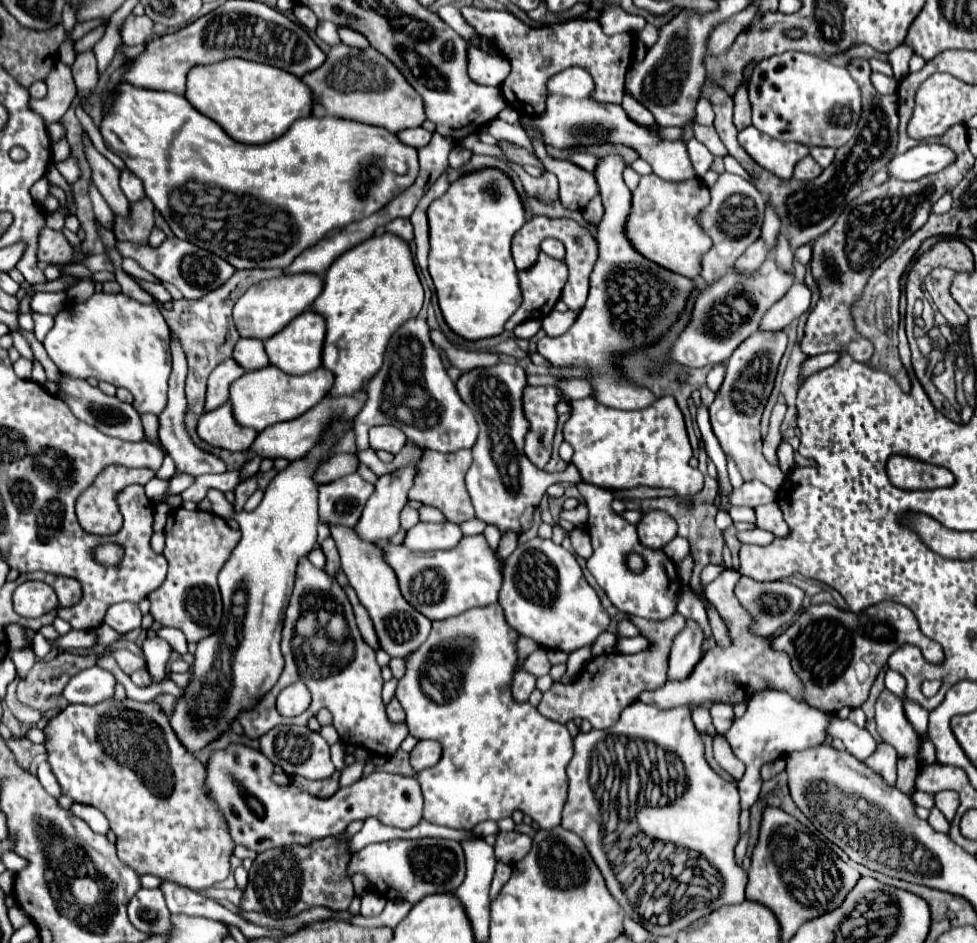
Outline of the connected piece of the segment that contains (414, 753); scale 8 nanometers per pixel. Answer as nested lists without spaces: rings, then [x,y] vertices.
[[[421,740],[410,753],[410,763],[414,771],[422,771],[426,767],[432,767],[440,761],[442,757],[442,747],[438,741]]]

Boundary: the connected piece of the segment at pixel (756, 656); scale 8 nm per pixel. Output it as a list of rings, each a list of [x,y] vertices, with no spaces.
[[[726,569],[724,573],[720,573],[720,577],[716,577],[704,589],[706,599],[718,609],[720,617],[726,621],[728,633],[732,637],[732,645],[726,649],[722,649],[722,647],[710,649],[700,659],[696,669],[692,671],[692,677],[688,677],[684,681],[668,681],[666,685],[662,685],[656,691],[644,691],[644,693],[640,693],[638,701],[646,703],[646,705],[654,705],[658,709],[672,709],[678,705],[688,705],[692,709],[698,705],[712,705],[712,703],[734,705],[738,701],[748,701],[760,689],[786,691],[792,697],[796,697],[798,701],[802,701],[802,683],[800,683],[798,675],[792,671],[788,655],[774,651],[770,647],[768,639],[754,637],[748,631],[748,627],[752,625],[752,617],[738,603],[736,595],[734,595],[734,585],[736,585],[736,571]]]

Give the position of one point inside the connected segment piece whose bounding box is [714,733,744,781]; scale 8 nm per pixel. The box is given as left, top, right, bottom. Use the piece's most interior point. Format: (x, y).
(723, 754)

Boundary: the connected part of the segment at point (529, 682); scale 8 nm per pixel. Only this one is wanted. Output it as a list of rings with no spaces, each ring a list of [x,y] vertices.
[[[520,669],[512,681],[512,697],[520,703],[528,701],[528,695],[534,691],[534,685],[536,685],[536,677],[532,677],[530,673]]]

